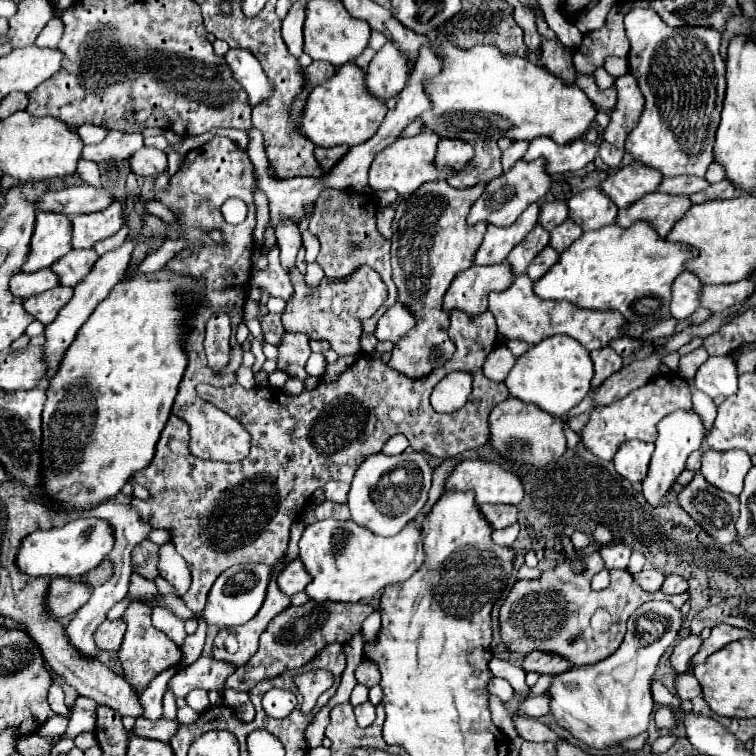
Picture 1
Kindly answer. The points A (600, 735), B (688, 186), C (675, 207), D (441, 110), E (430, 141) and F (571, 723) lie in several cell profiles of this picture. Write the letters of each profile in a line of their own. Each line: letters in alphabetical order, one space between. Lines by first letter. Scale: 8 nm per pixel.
A F
B
C
D
E

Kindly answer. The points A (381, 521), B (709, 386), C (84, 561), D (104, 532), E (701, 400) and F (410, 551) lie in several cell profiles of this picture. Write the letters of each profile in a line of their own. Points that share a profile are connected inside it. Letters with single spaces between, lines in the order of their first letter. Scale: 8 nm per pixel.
A
B
C D
E
F

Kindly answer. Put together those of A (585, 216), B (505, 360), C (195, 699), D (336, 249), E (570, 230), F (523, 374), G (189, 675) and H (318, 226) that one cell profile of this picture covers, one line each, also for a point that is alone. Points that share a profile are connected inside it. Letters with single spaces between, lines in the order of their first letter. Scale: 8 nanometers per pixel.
A
B
C
D H
E
F
G

